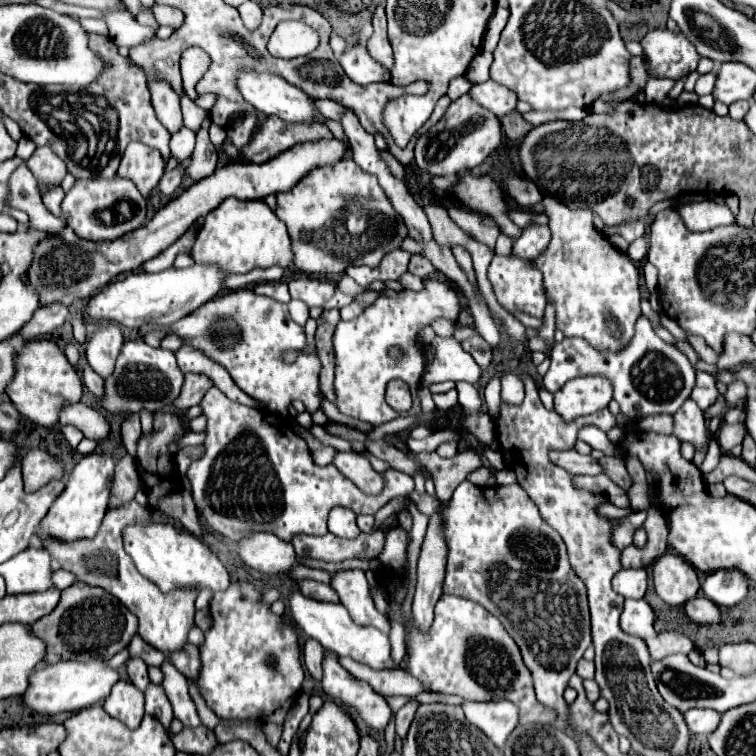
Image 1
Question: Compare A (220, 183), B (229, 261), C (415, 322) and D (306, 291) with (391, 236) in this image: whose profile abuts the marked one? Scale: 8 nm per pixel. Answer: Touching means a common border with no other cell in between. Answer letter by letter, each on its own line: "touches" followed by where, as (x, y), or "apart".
A: touches (311, 171)
B: touches (288, 234)
C: apart
D: touches (322, 277)

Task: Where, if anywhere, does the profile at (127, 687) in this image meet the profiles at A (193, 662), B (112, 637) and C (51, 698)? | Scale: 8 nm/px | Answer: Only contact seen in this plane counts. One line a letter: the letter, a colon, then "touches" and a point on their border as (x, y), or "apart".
A: apart
B: apart
C: touches (110, 689)

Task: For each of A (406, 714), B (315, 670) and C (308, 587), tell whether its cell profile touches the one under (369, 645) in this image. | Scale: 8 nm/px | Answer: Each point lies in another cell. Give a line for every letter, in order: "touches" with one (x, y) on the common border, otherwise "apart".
A: apart
B: touches (317, 641)
C: touches (316, 599)

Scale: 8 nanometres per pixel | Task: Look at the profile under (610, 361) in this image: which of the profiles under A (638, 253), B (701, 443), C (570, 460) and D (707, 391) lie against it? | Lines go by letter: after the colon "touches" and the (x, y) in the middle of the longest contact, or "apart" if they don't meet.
A: apart
B: touches (680, 406)
C: apart
D: touches (694, 384)

